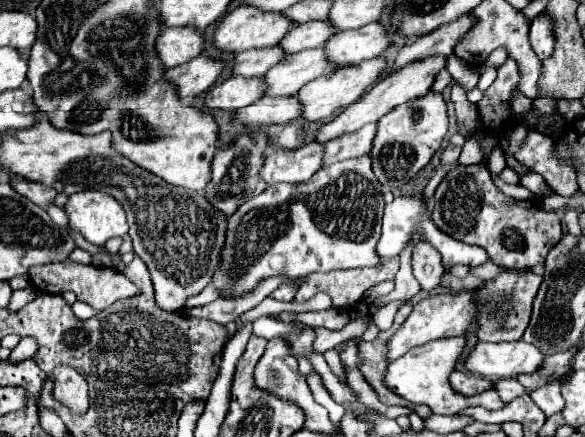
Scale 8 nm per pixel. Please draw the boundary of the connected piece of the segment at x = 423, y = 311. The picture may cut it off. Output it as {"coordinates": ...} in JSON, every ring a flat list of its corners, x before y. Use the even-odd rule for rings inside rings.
{"coordinates":[[458,293,458,295,430,295,426,299,422,299,420,303,416,303,412,307,412,313,406,317,406,321,402,323,402,327,392,335,392,339,388,341,388,355,386,361,394,361,398,357,402,357,408,349,424,345,428,341,436,341,436,339,444,339,444,337,458,337,464,335,464,329,476,321,476,305,474,305,474,293]]}

